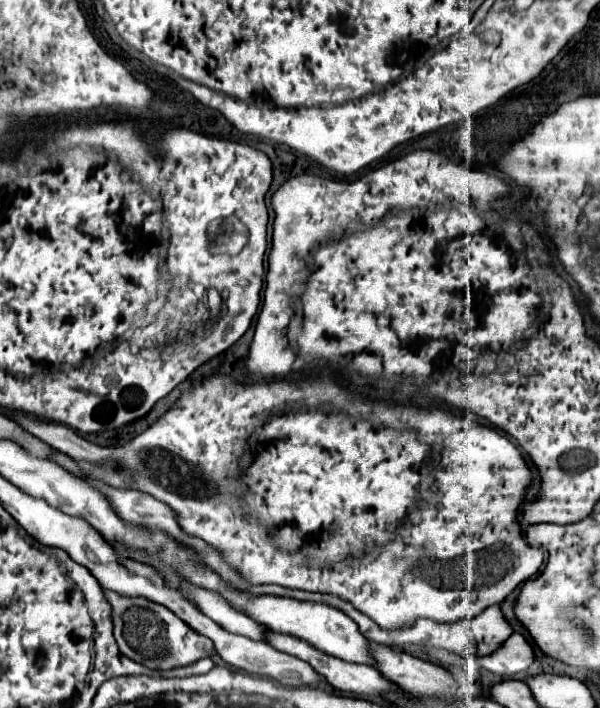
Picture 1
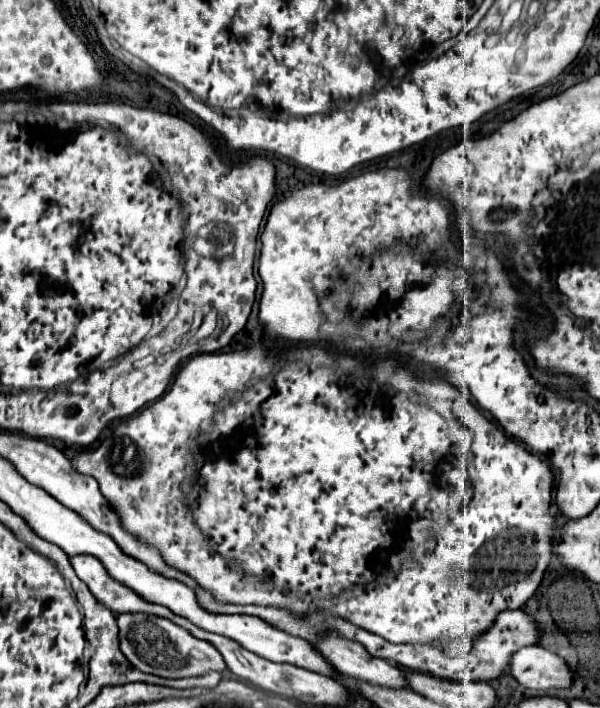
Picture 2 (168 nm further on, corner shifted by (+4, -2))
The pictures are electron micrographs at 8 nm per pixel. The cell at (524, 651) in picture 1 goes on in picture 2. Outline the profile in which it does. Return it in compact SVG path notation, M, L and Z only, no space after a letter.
M541 646L519 648L509 660L507 674L531 690L545 692L549 688L571 686L571 672L565 660Z

